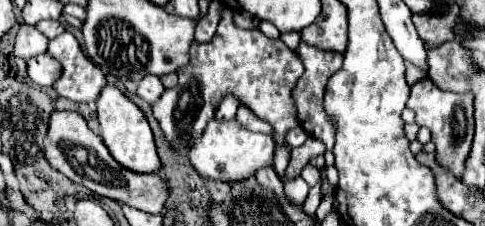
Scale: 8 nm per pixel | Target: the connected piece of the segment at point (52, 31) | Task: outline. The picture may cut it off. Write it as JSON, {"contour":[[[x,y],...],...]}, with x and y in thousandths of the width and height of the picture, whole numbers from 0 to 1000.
{"contour":[[[103,84],[103,93],[87,93],[87,102],[78,102],[74,128],[78,128],[82,146],[91,146],[99,173],[111,173],[111,164],[120,164],[124,146],[136,137],[136,119],[132,119],[128,93],[107,93],[107,84]]]}

